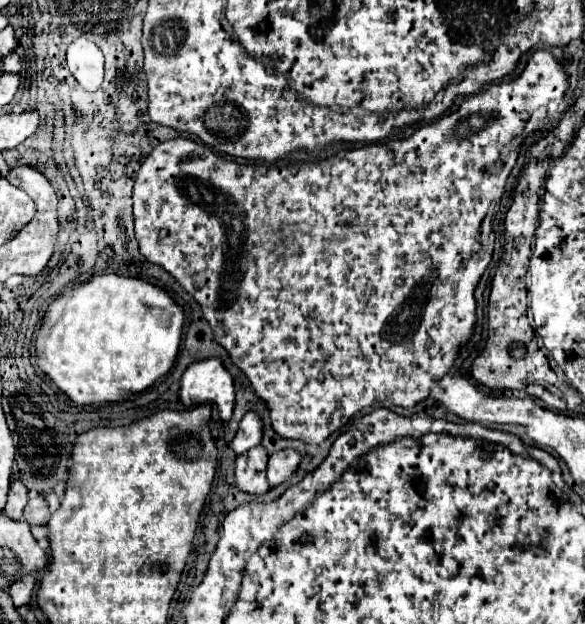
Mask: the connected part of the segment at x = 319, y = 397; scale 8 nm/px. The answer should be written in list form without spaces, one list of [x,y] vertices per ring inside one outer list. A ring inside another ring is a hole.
[[[536,51],[530,55],[528,65],[518,79],[512,83],[490,85],[484,93],[468,97],[456,113],[430,121],[404,141],[366,145],[348,153],[338,153],[322,163],[288,163],[282,167],[266,167],[266,171],[262,171],[262,165],[228,161],[192,139],[178,137],[164,141],[146,157],[134,181],[134,225],[140,253],[150,263],[160,265],[174,275],[174,279],[200,303],[204,317],[214,331],[214,339],[228,351],[234,365],[246,373],[258,397],[268,403],[272,429],[282,437],[320,445],[356,413],[374,403],[390,401],[402,407],[416,405],[430,395],[432,381],[442,379],[450,371],[458,347],[472,335],[476,321],[474,289],[492,259],[494,233],[490,233],[484,243],[482,223],[490,205],[499,204],[504,195],[508,175],[516,165],[520,147],[528,135],[528,123],[538,122],[542,127],[541,122],[548,122],[546,117],[560,107],[566,87],[568,81],[560,61],[550,51]]]

